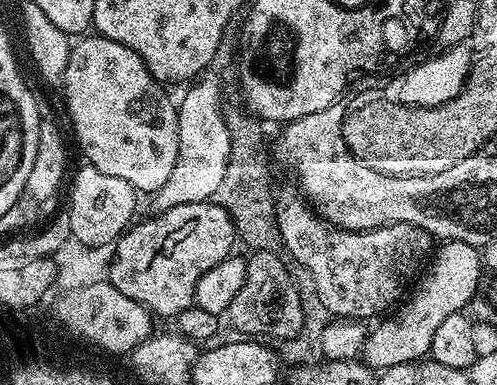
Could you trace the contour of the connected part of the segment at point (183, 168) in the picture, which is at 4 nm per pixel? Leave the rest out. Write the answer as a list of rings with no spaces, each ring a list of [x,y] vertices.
[[[198,79],[177,102],[178,111],[178,154],[176,167],[164,187],[153,194],[155,210],[161,211],[180,207],[184,203],[208,201],[216,187],[223,182],[225,167],[229,161],[229,135],[225,125],[226,114],[222,107],[222,89],[214,81]]]

